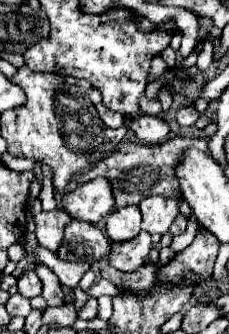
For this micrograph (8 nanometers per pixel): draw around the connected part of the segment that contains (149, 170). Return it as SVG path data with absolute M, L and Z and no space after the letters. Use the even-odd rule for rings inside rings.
M175 136L171 140L165 140L163 144L135 144L135 142L125 142L121 144L111 156L101 160L97 166L93 166L89 172L79 176L79 182L89 182L97 176L109 178L113 184L113 194L115 194L115 206L131 206L139 204L147 196L163 196L163 198L183 198L179 190L179 178L175 176L177 164L185 156L189 148L199 148L205 154L209 152L209 140L207 138L183 138Z

